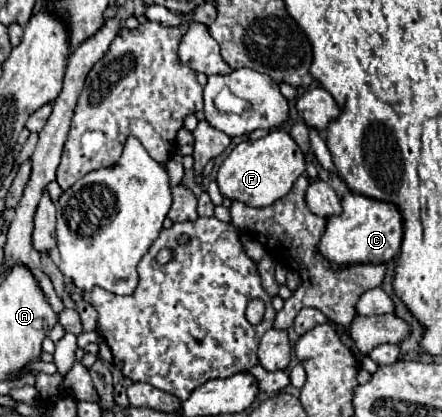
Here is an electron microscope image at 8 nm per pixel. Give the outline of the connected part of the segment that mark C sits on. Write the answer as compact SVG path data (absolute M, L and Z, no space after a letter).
M350 193L342 197L342 213L326 219L326 229L320 237L316 251L324 261L330 263L332 271L340 271L344 267L356 263L388 263L398 253L402 241L402 215L390 203L382 203L358 193Z

